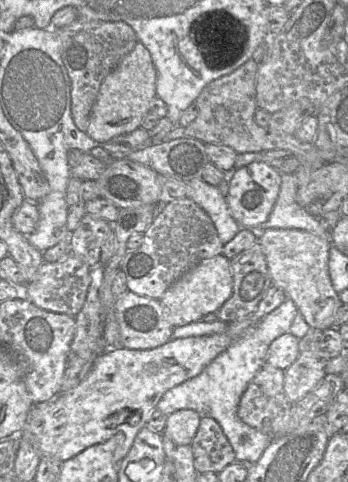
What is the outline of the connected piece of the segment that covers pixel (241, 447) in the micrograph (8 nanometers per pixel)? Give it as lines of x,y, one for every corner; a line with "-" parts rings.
287,297
280,306
250,326
198,376
168,390
158,402
157,409
166,416
181,409
189,409
196,411
201,417
216,420
233,448
236,461
256,463
272,440
244,423
238,416
238,406
249,383
262,368
270,344
279,336
289,333
298,313
295,303

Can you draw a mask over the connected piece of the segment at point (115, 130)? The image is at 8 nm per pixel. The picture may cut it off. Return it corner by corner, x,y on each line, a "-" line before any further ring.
137,42
133,50
103,81
92,109
87,134
95,141
108,143
112,139
141,128
156,95
157,73
150,52

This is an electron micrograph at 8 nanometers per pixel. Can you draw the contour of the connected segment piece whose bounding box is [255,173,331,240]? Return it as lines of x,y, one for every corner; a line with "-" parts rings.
282,173
280,190
275,205
267,221
255,229
301,229
330,240
331,233
322,226
318,218
309,214
297,202
297,188
298,182
295,173

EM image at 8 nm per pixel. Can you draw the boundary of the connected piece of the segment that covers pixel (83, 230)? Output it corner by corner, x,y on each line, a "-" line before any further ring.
85,214
78,227
70,233
72,254
87,263
90,268
100,261
105,233
111,233
113,224
101,217

